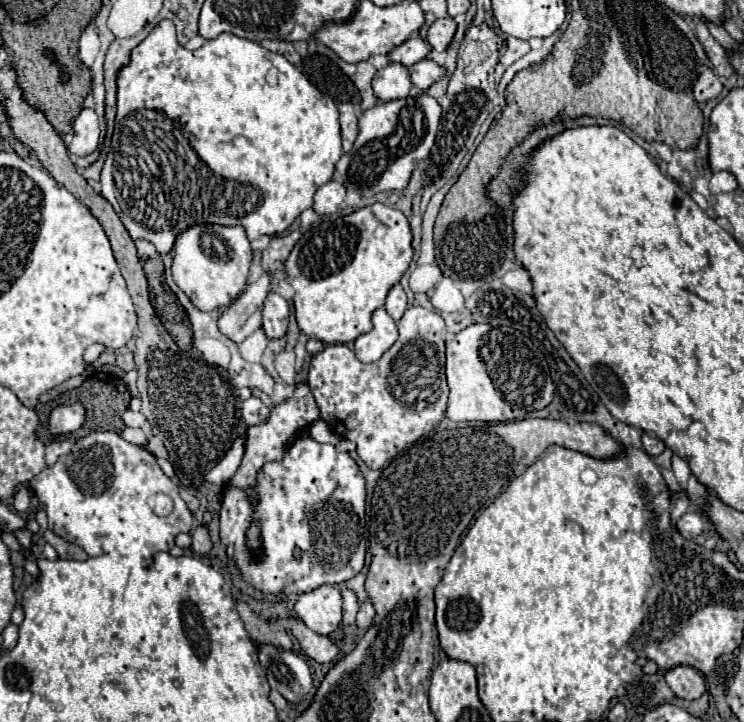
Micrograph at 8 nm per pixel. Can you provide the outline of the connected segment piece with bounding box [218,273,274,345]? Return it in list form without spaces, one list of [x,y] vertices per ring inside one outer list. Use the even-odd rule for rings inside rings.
[[[262,273],[258,281],[248,285],[244,295],[234,305],[222,311],[218,319],[218,329],[222,335],[240,345],[248,335],[260,329],[262,307],[268,291],[272,289],[272,279],[272,273]]]

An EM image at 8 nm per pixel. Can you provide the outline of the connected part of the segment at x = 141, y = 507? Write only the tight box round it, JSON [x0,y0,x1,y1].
[30,431,192,565]

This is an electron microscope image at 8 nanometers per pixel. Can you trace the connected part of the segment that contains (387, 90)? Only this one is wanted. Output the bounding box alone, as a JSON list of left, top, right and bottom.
[372,63,412,101]

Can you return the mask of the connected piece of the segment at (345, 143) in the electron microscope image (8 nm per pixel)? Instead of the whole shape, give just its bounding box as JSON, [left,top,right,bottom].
[338,103,358,153]

